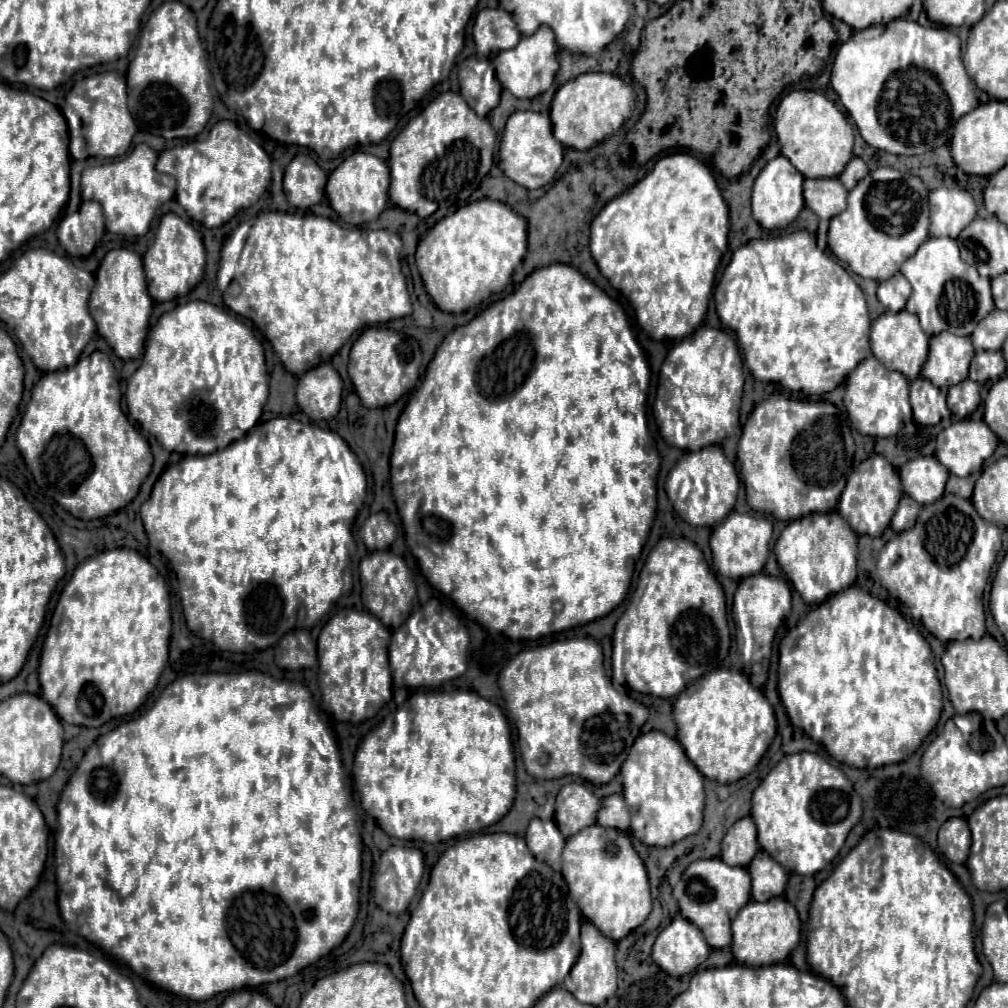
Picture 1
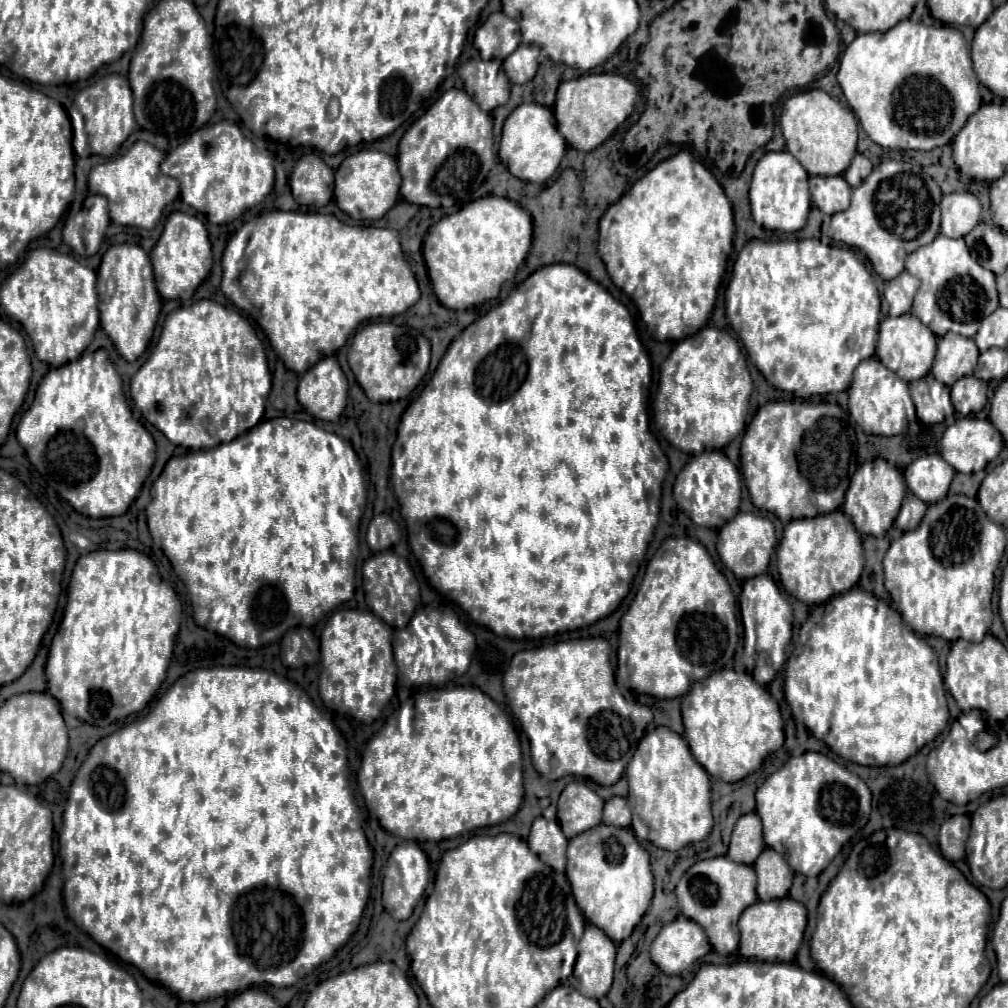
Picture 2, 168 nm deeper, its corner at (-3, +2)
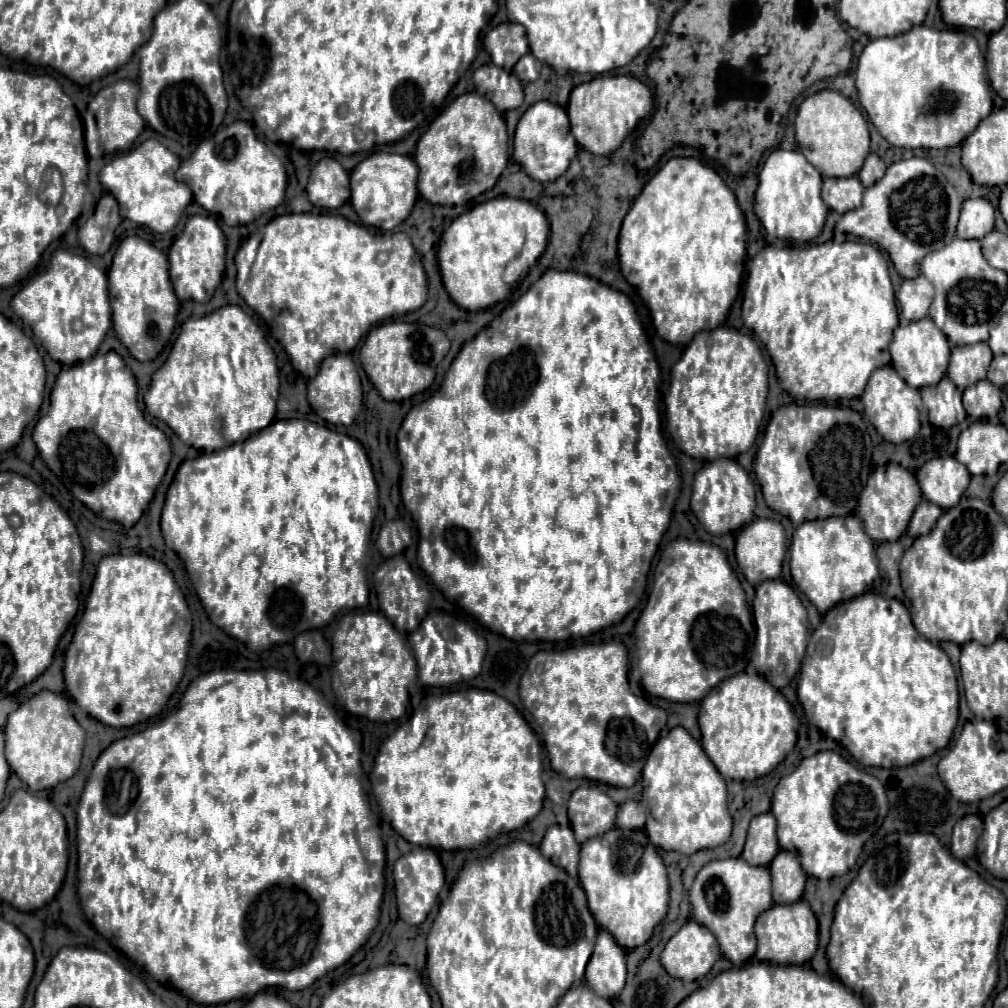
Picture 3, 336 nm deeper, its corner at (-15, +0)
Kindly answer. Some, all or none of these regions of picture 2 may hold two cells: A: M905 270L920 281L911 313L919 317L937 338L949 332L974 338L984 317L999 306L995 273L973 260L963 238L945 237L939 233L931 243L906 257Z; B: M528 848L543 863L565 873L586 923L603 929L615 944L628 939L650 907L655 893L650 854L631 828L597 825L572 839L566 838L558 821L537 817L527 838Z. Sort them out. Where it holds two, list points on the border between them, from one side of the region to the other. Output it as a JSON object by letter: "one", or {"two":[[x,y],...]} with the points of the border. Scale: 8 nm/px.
{"A":"one","B":{"two":[[569,839],[566,846],[565,872]]}}

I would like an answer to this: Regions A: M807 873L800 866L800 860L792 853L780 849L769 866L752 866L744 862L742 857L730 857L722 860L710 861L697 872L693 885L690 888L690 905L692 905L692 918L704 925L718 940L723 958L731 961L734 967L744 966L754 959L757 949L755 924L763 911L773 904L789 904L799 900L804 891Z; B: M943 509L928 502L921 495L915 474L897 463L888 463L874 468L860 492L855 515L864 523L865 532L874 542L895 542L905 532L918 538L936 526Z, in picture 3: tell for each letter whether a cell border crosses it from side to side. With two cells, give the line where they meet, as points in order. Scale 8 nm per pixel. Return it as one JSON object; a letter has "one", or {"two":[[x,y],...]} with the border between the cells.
{"A":{"two":[[769,866],[768,873],[770,875],[773,903]]},"B":{"two":[[922,497],[912,511],[906,527],[907,531]]}}

